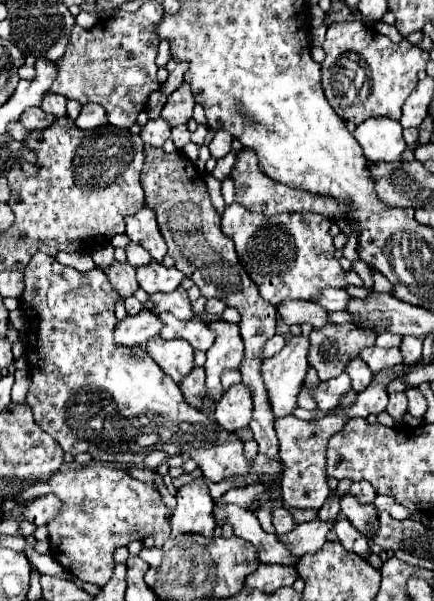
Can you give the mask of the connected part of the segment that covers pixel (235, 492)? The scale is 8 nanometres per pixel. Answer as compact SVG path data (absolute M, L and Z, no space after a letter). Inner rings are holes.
M251 485L251 487L243 487L243 489L231 489L217 503L219 505L223 505L223 503L235 503L239 507L249 509L251 505L255 505L255 497L259 493L263 493L263 491L265 491L263 485Z

